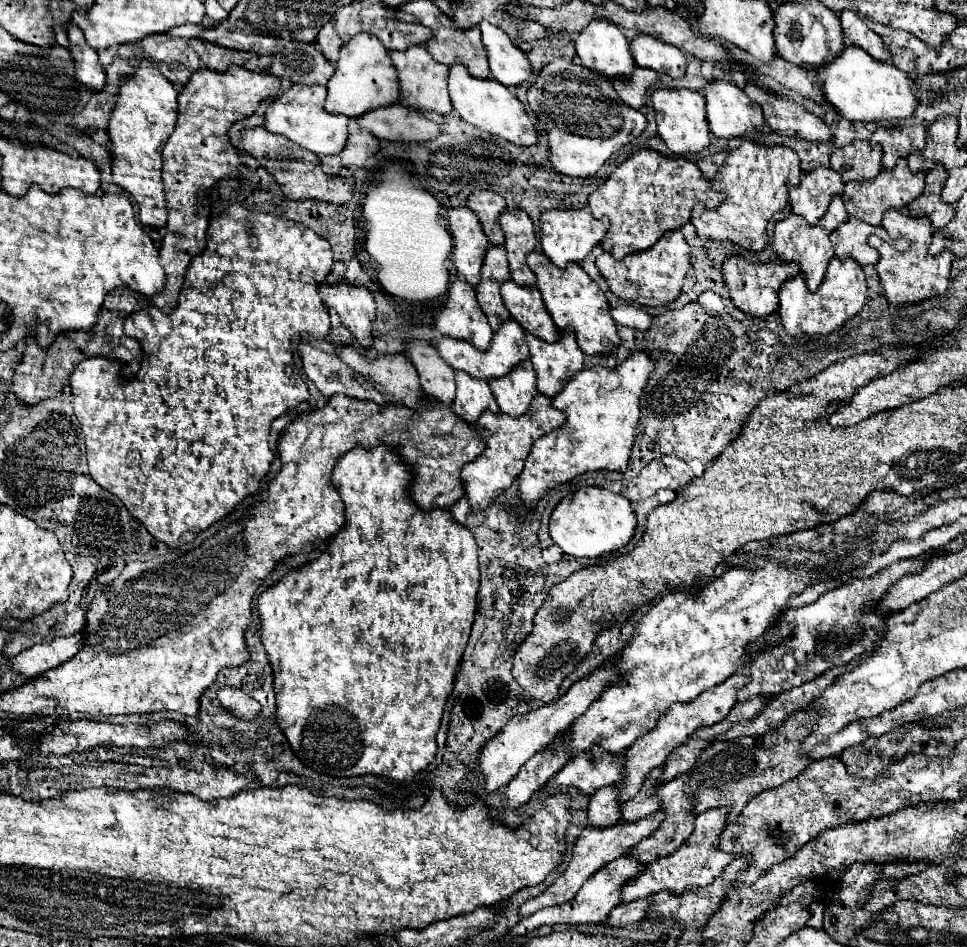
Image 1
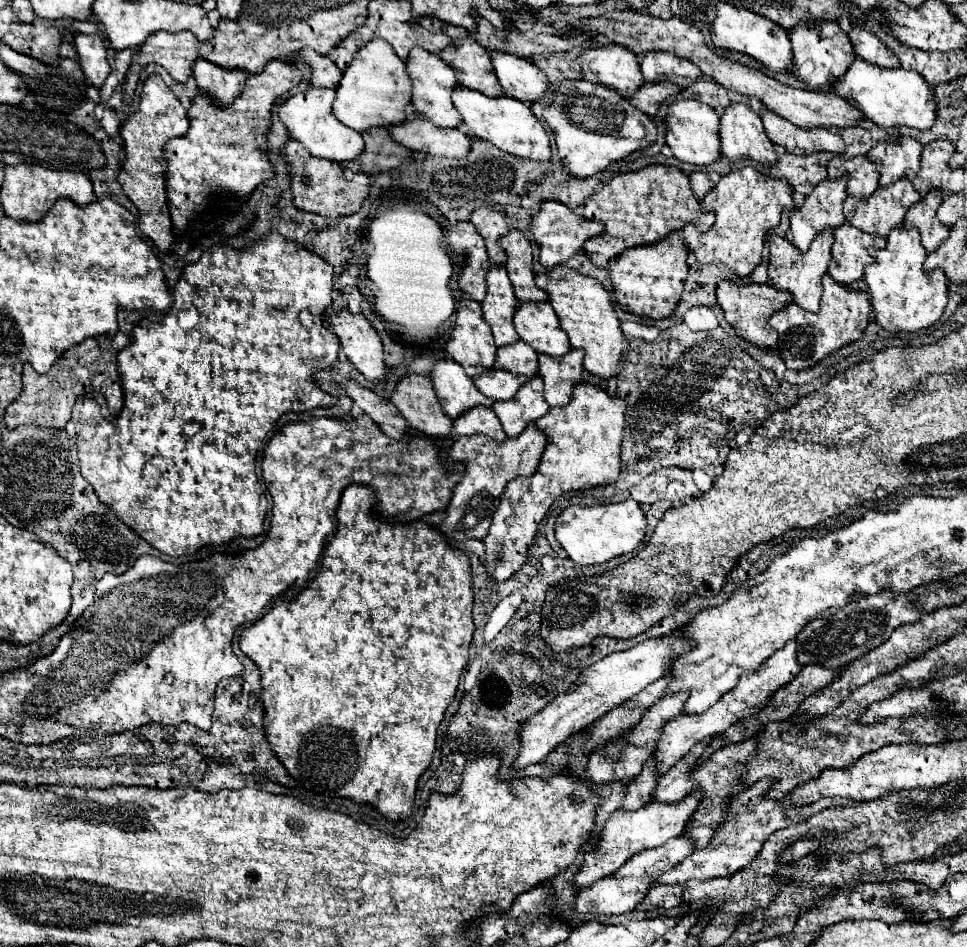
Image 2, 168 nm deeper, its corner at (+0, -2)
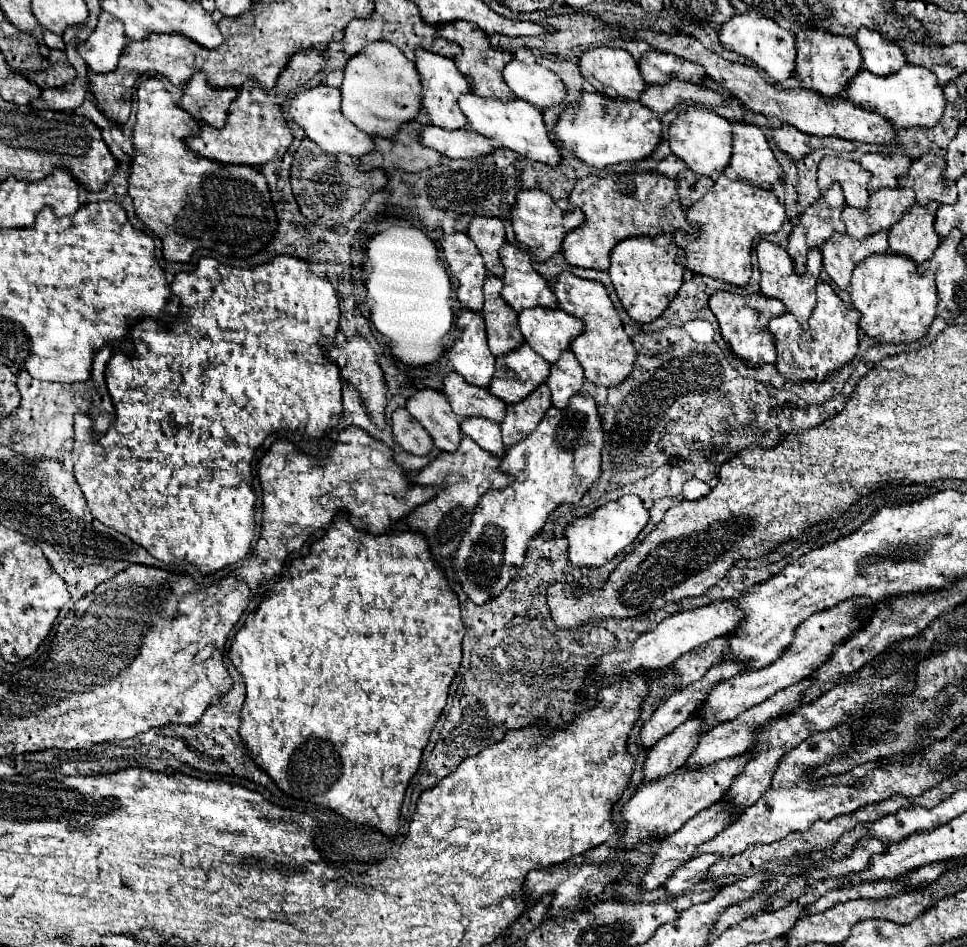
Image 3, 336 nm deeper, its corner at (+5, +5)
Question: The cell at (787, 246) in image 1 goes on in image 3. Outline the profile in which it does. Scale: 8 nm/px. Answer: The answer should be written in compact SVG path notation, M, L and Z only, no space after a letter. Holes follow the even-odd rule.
M765 239L757 243L757 257L759 257L759 271L761 271L761 293L767 297L781 299L785 303L785 309L793 313L801 321L801 325L807 325L807 319L815 307L815 285L821 273L821 249L809 251L805 273L795 271L795 261L781 245L769 243Z

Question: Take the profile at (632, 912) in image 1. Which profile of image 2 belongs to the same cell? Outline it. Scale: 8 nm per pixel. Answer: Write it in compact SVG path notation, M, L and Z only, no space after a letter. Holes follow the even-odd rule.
M654 884L644 902L636 908L636 910L642 910L642 912L648 912L648 910L656 910L656 908L674 908L678 904L682 904L682 888L684 884L672 884L672 886L666 886L666 884Z

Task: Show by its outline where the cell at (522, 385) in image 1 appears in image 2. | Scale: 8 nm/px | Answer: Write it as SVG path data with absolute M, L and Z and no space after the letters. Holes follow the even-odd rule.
M540 376L528 380L512 400L494 402L494 412L500 418L508 438L518 436L528 422L536 422L550 406L544 402L544 388Z

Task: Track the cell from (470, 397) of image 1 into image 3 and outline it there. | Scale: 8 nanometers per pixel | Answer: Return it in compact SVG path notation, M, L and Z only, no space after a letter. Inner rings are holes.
M467 417L461 421L461 431L469 435L479 447L491 451L493 455L503 455L505 447L501 443L501 425L485 417Z

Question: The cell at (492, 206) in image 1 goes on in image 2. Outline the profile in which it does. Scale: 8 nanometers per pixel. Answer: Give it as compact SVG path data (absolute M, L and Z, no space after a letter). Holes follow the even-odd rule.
M478 208L478 210L474 210L470 222L478 230L478 234L484 238L490 262L496 266L504 266L506 256L504 256L504 250L500 248L500 238L510 232L506 214L492 210L492 208Z

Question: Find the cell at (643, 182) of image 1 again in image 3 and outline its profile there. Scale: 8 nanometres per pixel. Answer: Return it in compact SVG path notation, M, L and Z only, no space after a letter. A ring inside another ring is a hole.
M655 171L611 177L589 175L573 187L569 197L569 209L581 209L585 213L585 223L579 229L567 233L567 237L563 239L563 253L569 265L587 269L607 271L611 249L627 237L655 237L659 233L673 233L679 229L695 233L697 229L695 223L685 217L685 209L677 195L675 179L669 179Z

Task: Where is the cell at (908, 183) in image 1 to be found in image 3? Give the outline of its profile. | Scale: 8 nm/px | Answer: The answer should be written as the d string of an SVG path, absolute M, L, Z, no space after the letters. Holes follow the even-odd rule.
M907 187L877 189L869 197L865 211L855 207L843 207L843 223L851 237L867 237L871 233L889 229L899 217L915 203L915 193Z

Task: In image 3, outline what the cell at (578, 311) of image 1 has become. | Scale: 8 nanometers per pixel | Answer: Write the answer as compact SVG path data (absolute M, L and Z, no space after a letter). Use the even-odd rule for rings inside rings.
M563 271L557 275L555 283L551 285L551 291L557 295L559 307L569 315L581 319L585 325L583 333L579 333L571 341L571 351L585 369L585 379L603 387L613 387L623 381L631 373L631 365L635 363L635 349L629 335L623 331L623 323L607 295L605 285Z

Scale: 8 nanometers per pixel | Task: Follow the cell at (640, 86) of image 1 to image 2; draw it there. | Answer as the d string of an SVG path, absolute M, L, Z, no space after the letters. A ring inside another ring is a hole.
M668 80L656 82L656 84L646 82L646 84L630 98L630 104L654 118L654 116L658 114L658 108L660 108L670 96L676 96L680 90L682 90L682 88L678 88L676 84L672 84L672 82L668 82Z

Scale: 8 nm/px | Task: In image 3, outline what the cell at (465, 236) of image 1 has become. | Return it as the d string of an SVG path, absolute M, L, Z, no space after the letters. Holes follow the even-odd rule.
M455 231L443 237L441 249L451 277L459 283L457 299L463 303L463 307L481 311L487 269L483 265L483 257L477 251L477 245L465 231Z

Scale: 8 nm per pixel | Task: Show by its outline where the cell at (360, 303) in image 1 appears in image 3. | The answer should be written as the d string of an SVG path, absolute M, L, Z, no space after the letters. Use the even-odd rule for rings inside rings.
M355 335L355 337L351 337L351 339L343 341L343 343L331 345L329 351L327 351L327 355L339 365L341 377L345 381L353 383L359 389L359 393L361 393L361 397L363 397L363 401L367 405L367 411L369 411L373 423L379 429L383 429L383 425L385 425L385 421L383 421L383 409L385 409L385 403L387 403L387 389L385 389L383 371L381 371L381 367L377 363L377 353L373 351L371 343L363 335Z

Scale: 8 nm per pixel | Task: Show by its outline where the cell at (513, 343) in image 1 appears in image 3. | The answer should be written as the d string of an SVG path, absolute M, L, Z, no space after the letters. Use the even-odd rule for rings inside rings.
M521 345L497 359L495 375L487 391L505 403L517 403L525 399L537 385L545 383L549 375L549 363L543 361L529 345Z

